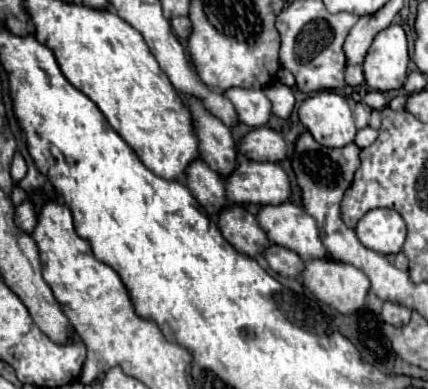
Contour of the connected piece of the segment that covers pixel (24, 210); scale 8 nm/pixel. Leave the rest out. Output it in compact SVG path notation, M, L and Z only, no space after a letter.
M24 200L20 206L16 206L16 224L20 230L32 234L32 230L36 228L36 212L30 200Z

